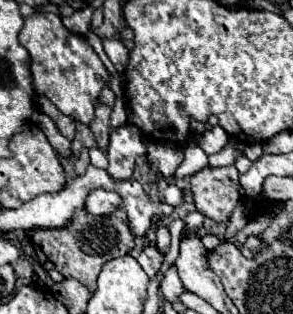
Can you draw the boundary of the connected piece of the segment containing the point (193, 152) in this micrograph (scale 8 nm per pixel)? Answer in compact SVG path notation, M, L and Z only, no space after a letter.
M195 144L195 146L187 146L185 148L185 160L181 162L181 166L175 170L175 178L185 178L191 176L193 172L199 172L201 168L207 166L207 154Z

